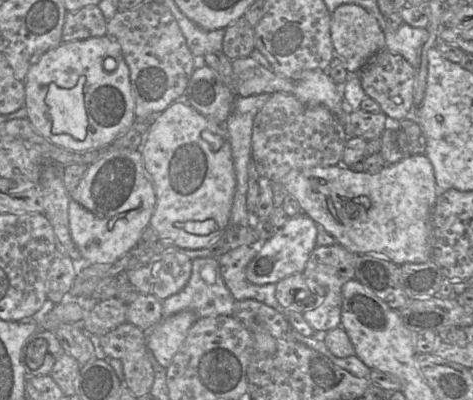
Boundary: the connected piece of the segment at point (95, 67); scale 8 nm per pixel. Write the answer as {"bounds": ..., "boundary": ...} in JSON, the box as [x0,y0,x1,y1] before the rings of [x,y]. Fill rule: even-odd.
{"bounds":[24,35,135,152],"boundary":[[[106,35],[84,40],[62,42],[45,52],[30,67],[24,80],[25,105],[27,119],[33,128],[53,144],[66,150],[85,152],[92,149],[106,149],[114,140],[126,132],[135,121],[135,99],[130,83],[129,68],[126,64],[118,42]],[[107,57],[116,60],[114,70],[104,68]],[[83,75],[86,82],[83,89],[84,106],[88,118],[86,137],[77,140],[68,134],[54,133],[50,127],[50,113],[45,103],[48,85],[55,83],[61,88],[73,88]]]}

